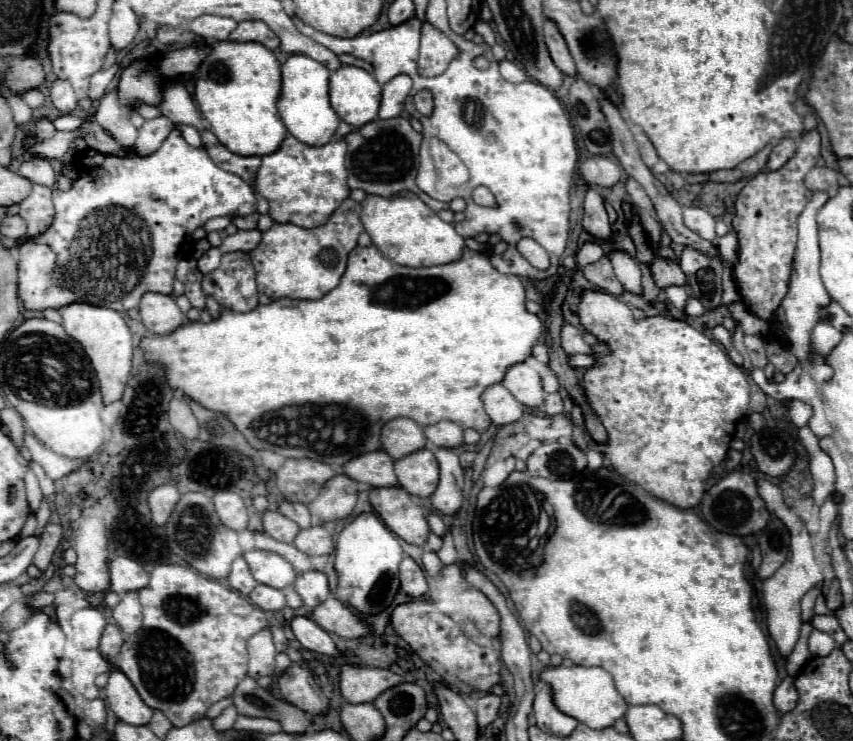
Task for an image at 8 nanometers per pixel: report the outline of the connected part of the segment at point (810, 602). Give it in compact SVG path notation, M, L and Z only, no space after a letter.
M813 588L809 590L803 600L801 600L801 608L803 608L803 620L811 620L813 618L813 606L815 606L815 598L819 596L819 588Z

